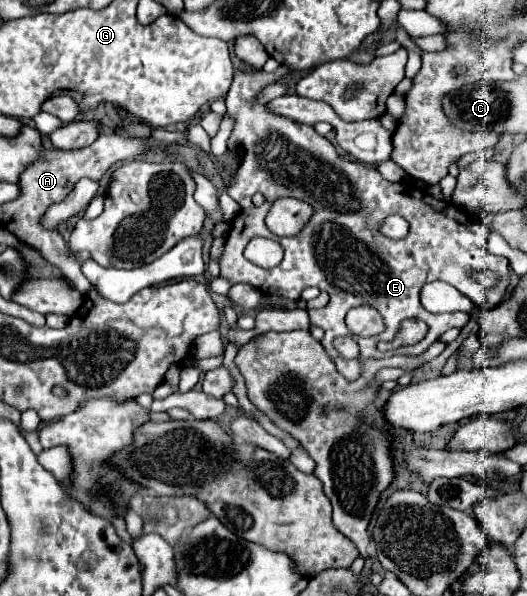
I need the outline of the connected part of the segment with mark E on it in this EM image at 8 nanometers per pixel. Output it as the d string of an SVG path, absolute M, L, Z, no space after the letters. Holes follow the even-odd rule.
M281 65L273 74L237 72L225 98L227 114L235 118L229 148L239 148L243 158L235 172L235 182L227 188L227 194L241 206L241 214L233 220L227 234L225 252L221 258L221 276L229 278L231 284L245 282L259 288L263 294L277 294L289 300L299 298L301 290L309 286L317 286L319 290L329 292L329 304L321 310L309 310L309 322L311 326L325 330L325 338L321 340L323 348L329 352L339 372L345 378L353 380L361 374L359 360L343 358L333 346L335 338L349 336L343 318L351 310L351 306L375 306L387 326L387 330L375 338L353 336L353 340L361 348L361 358L383 358L396 354L418 356L435 340L439 340L443 332L455 326L463 326L457 324L459 314L427 312L419 302L421 286L433 280L445 280L461 294L471 298L479 308L495 308L509 284L509 260L503 256L493 256L487 250L489 230L479 218L473 218L469 214L465 216L465 212L451 202L431 198L425 190L419 190L411 182L393 184L383 180L371 166L343 160L335 152L333 144L327 138L319 136L313 126L267 114L263 104L253 104L253 96L261 88L279 80L288 72ZM255 192L261 192L267 198L267 202L259 208L251 204L251 196ZM275 198L299 198L315 208L311 222L299 236L275 238L267 230L265 216L269 214ZM389 214L399 214L409 222L407 240L389 240L377 232L379 224ZM257 236L277 240L283 246L285 258L281 260L281 264L277 264L275 268L261 268L243 256L249 240ZM481 270L497 272L499 282L493 288L481 286L473 278L473 274ZM405 318L419 318L429 326L425 340L413 346L399 347L391 354L389 351L384 354L379 352L377 344L393 340L399 332L399 324Z

